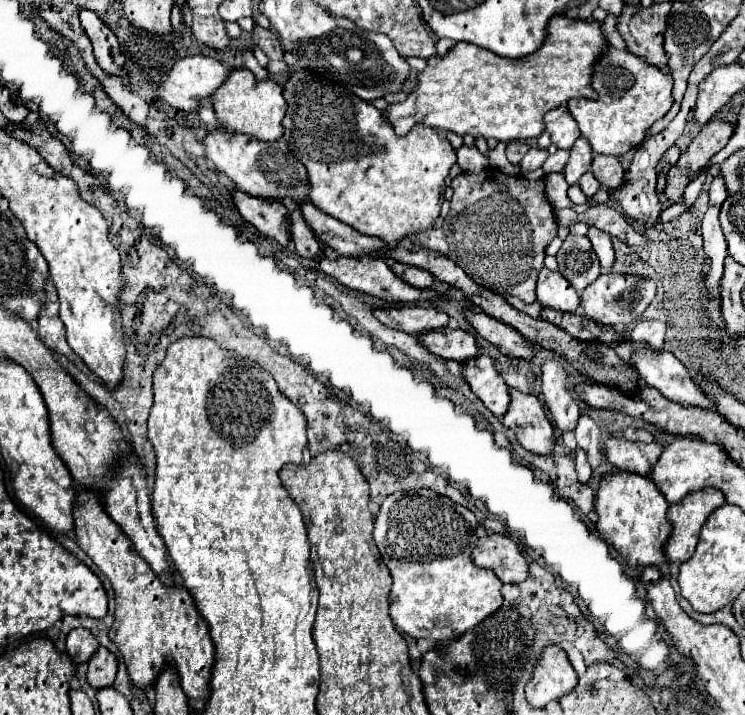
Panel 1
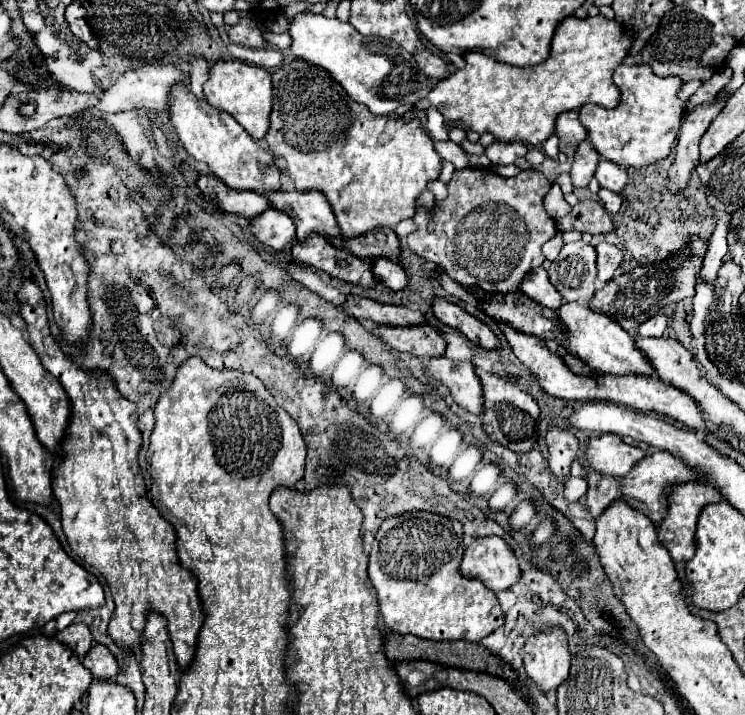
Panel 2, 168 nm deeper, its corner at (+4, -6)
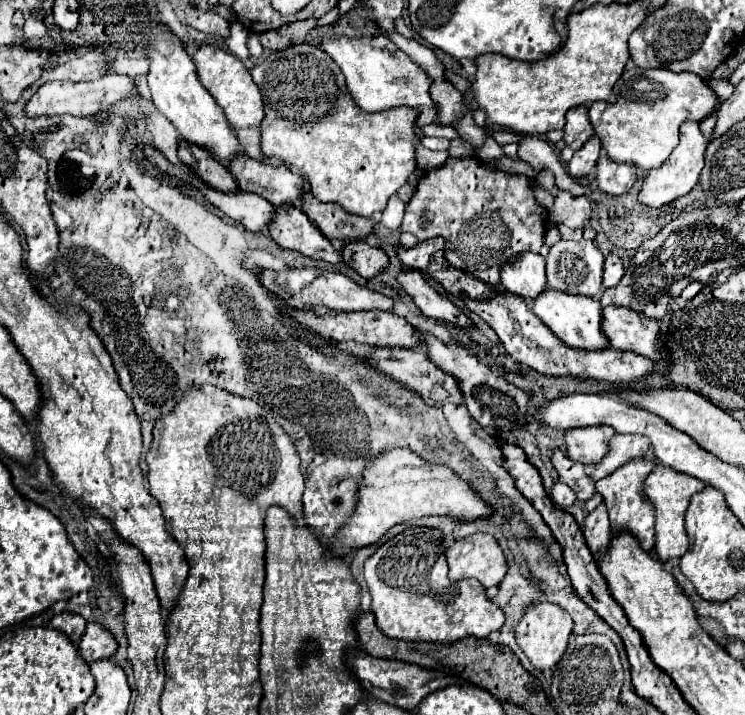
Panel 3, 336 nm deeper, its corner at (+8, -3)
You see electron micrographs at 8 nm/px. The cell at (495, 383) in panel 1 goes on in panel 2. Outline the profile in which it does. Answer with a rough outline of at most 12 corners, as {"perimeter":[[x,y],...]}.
{"perimeter":[[432,357],[424,373],[448,387],[462,409],[480,415],[472,361]]}

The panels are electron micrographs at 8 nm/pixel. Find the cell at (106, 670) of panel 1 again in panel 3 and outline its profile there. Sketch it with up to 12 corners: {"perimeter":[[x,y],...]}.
{"perimeter":[[90,622],[78,648],[84,662],[110,660],[118,644]]}

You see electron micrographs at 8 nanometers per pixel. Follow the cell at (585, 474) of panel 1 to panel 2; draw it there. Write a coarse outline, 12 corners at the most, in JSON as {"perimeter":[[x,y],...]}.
{"perimeter":[[570,477],[564,483],[564,497],[578,501],[586,495],[586,481]]}

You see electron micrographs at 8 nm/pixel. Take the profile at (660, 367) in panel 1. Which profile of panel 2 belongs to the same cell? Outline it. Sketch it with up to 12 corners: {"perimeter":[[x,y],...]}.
{"perimeter":[[580,303],[556,309],[556,343],[592,369],[656,375],[634,337]]}

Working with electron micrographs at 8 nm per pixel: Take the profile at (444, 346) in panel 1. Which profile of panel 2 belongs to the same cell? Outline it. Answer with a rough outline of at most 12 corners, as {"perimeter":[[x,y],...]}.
{"perimeter":[[378,325],[390,349],[440,357],[446,341],[430,325]]}

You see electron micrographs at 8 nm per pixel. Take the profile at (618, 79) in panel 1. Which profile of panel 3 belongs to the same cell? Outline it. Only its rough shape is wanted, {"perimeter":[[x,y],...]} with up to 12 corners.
{"perimeter":[[626,68],[588,116],[612,160],[646,172],[718,98],[700,76]]}

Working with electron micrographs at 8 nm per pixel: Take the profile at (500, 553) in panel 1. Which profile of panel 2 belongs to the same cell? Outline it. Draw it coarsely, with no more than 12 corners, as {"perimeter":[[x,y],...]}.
{"perimeter":[[500,537],[474,539],[460,573],[490,591],[520,579],[516,555]]}

